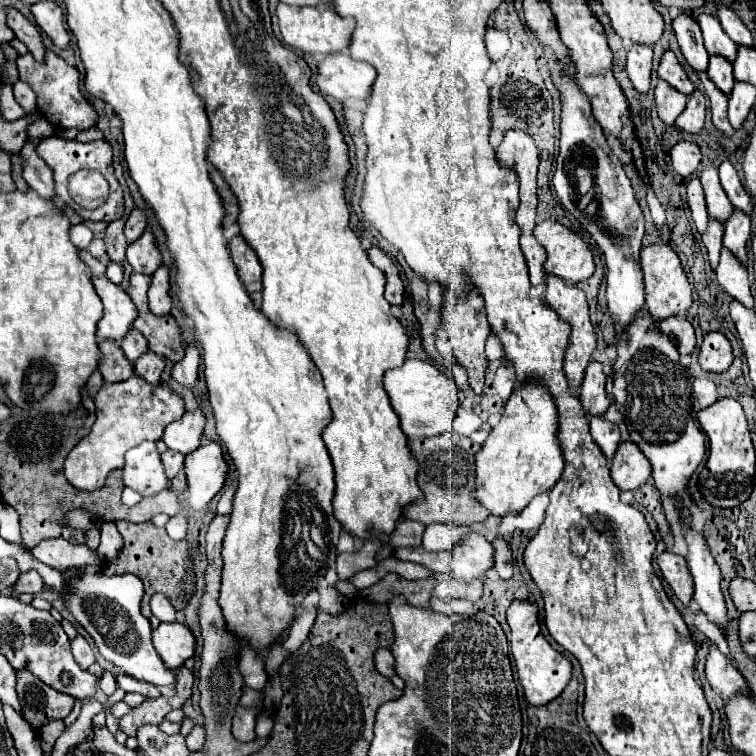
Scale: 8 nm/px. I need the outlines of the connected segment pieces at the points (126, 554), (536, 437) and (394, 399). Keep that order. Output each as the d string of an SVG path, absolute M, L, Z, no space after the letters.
M116 521L116 527L124 539L124 547L120 549L116 559L102 563L102 573L104 575L120 575L120 573L138 575L146 587L142 597L142 615L148 619L150 619L150 597L154 593L166 595L176 609L184 609L196 589L196 575L192 567L192 557L188 553L188 541L170 539L166 529L156 527L152 521L144 521L136 525L130 521Z
M528 381L528 385L518 385L504 405L500 423L492 429L486 443L476 455L476 497L480 505L484 505L492 515L504 517L522 511L538 493L550 491L564 469L564 455L556 433L558 409L548 389L544 389L544 385L536 385L536 381Z
M406 359L402 367L390 369L384 375L384 389L390 403L400 417L402 431L410 441L420 437L434 437L452 429L452 419L456 416L458 389L452 377L440 373L434 365L420 359Z

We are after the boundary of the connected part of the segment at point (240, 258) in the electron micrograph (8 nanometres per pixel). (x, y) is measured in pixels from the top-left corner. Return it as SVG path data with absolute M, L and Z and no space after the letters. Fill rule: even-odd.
M236 235L234 239L230 239L228 251L232 253L232 263L236 265L238 277L246 285L246 291L262 291L262 265L254 249L240 235Z

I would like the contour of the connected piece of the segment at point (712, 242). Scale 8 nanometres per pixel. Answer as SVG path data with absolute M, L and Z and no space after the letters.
M710 221L706 233L702 235L702 241L708 249L708 259L712 269L716 269L718 259L720 259L720 249L722 249L722 235L724 235L724 227L718 221Z

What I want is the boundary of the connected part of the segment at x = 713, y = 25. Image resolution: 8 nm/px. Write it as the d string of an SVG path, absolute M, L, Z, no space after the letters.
M700 13L698 15L698 23L702 27L704 33L704 47L710 55L718 55L718 57L726 57L730 63L736 59L738 53L738 45L724 33L720 21L712 15Z

